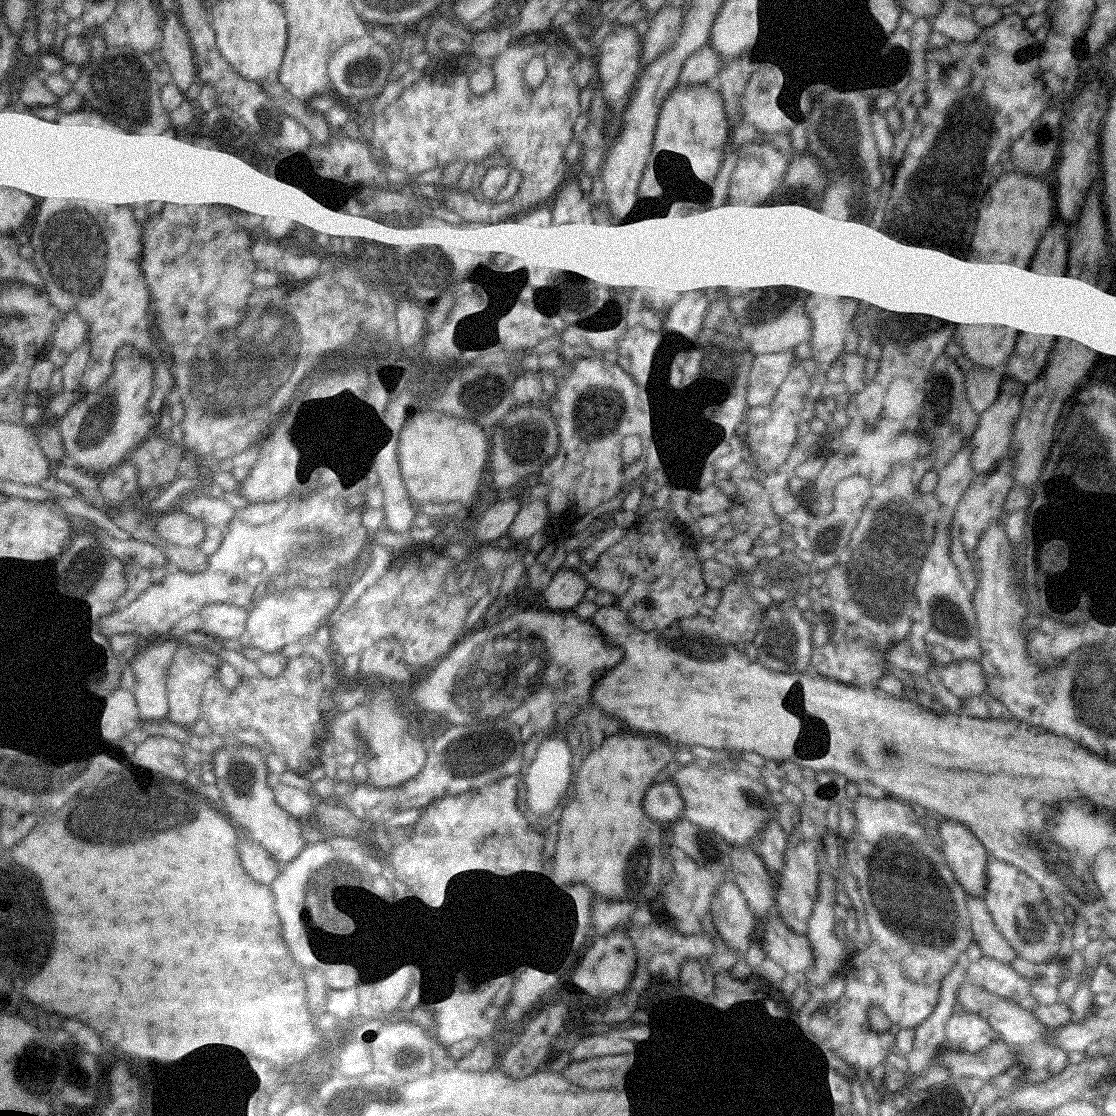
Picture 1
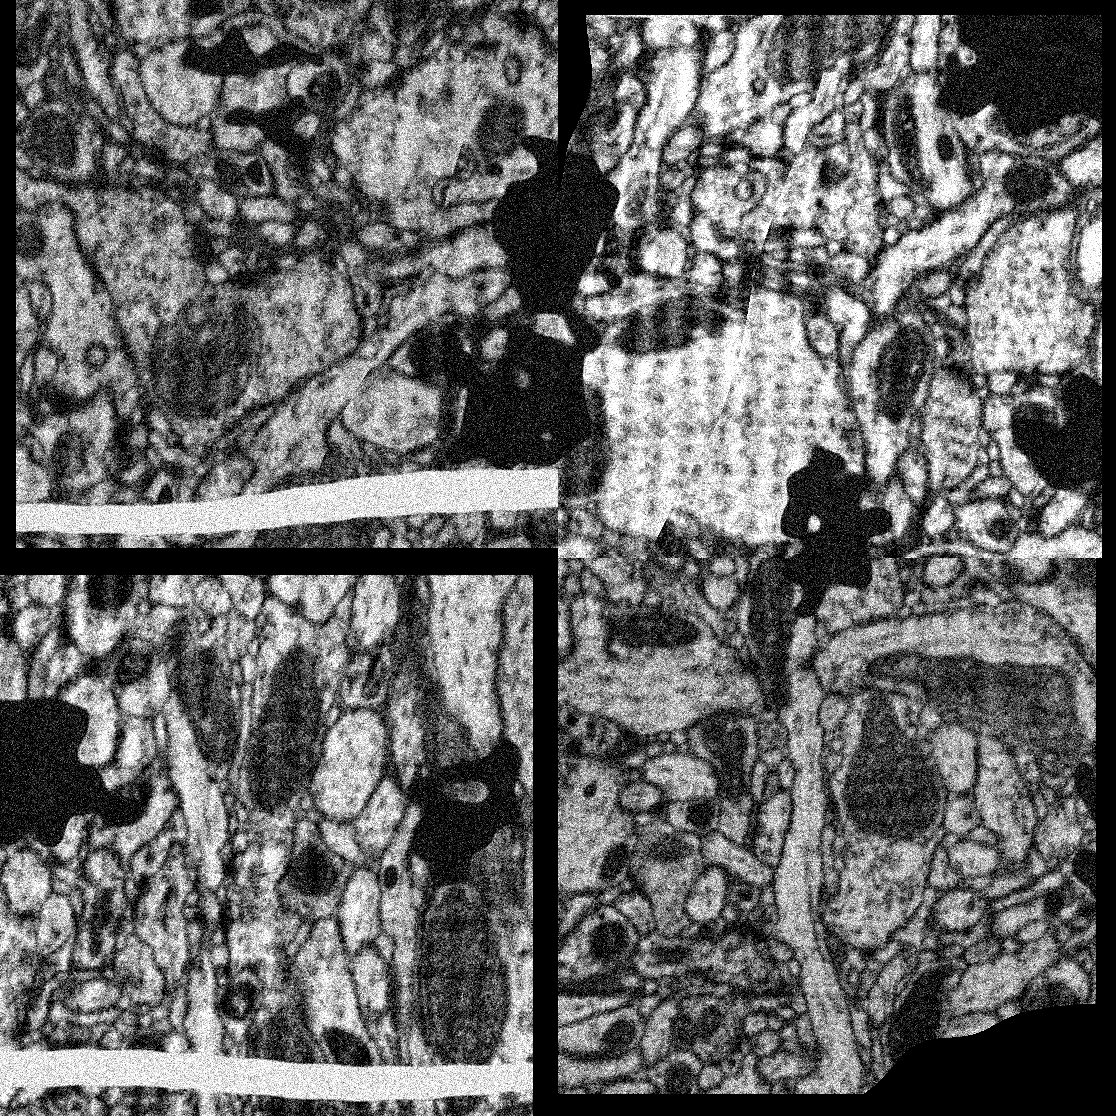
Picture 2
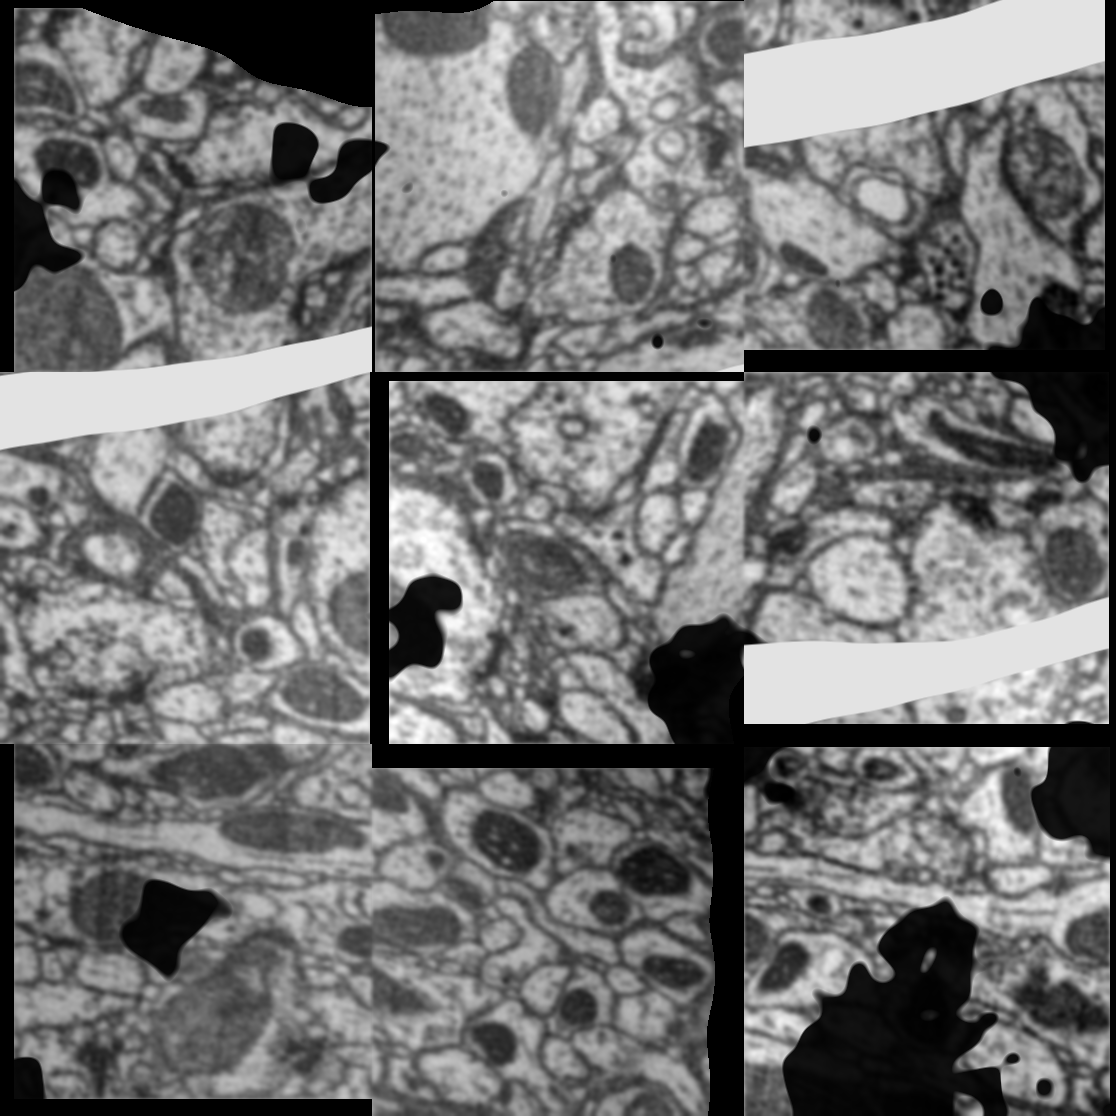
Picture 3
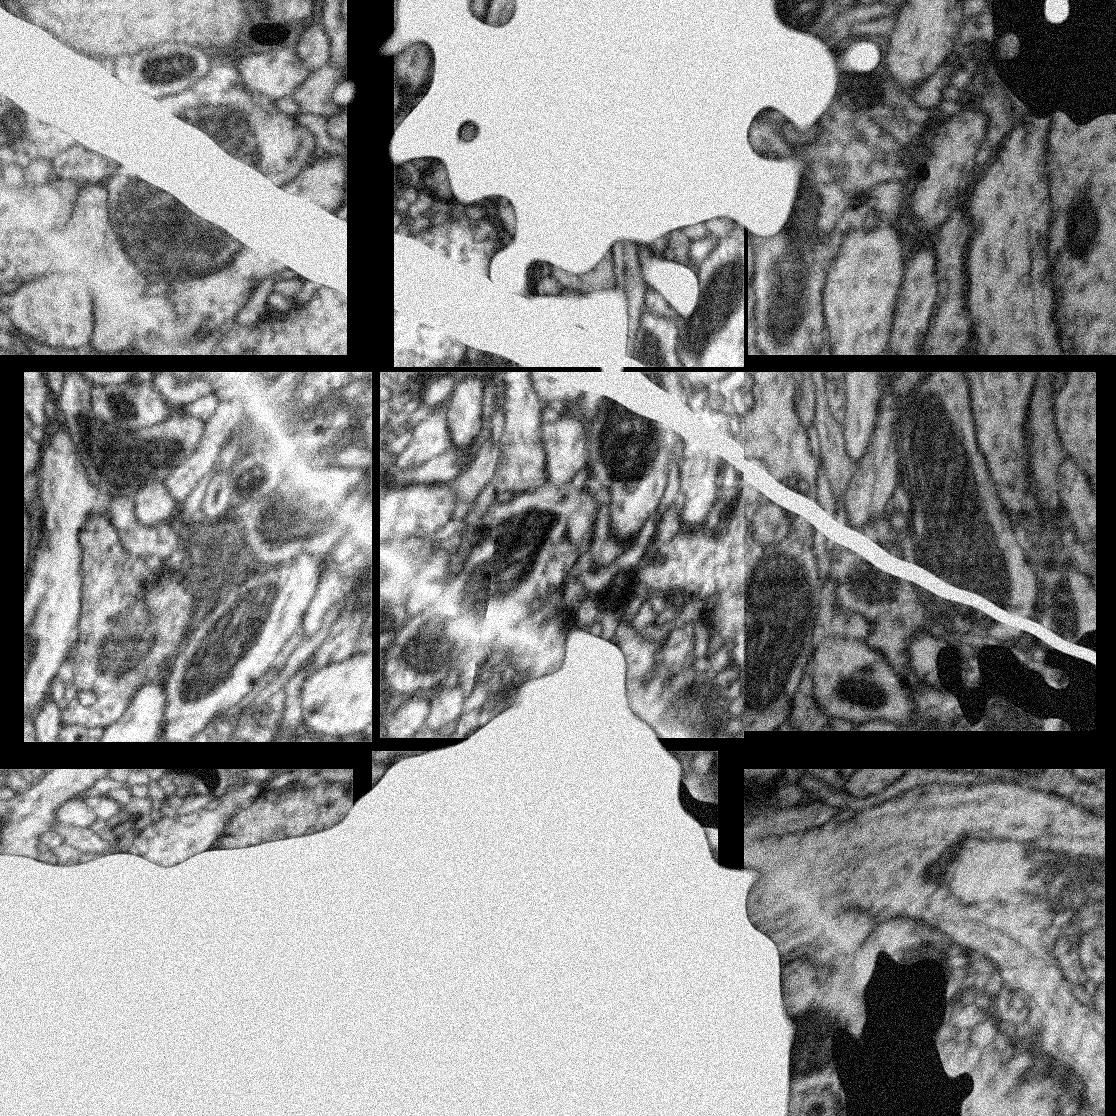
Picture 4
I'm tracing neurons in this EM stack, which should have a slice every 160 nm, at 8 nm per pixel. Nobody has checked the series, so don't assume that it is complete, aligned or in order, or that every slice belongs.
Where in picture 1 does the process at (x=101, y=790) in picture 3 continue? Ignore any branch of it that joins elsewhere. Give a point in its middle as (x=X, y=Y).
(x=797, y=895)

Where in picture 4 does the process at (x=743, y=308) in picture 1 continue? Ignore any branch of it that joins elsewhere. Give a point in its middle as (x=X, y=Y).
(x=712, y=340)

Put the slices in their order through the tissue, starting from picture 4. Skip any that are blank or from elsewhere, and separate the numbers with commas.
4, 1, 2, 3

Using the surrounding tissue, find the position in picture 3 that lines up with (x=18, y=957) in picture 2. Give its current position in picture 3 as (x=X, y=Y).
(x=142, y=692)

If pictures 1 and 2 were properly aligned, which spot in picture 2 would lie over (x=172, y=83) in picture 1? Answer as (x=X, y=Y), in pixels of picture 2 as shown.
(x=105, y=137)

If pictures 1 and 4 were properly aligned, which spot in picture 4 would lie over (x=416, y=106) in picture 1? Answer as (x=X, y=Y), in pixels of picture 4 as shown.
(x=233, y=341)

